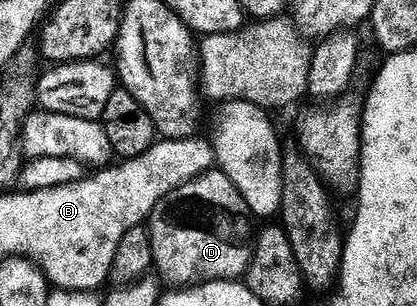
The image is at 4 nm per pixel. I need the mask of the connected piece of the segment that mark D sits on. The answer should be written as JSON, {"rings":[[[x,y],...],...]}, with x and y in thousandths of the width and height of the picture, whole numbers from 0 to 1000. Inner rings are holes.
{"rings":[[[525,552],[460,585],[420,631],[400,667],[403,693],[386,716],[367,712],[360,729],[372,876],[381,895],[412,922],[412,931],[468,931],[511,912],[573,915],[604,863],[609,804],[607,706],[600,699],[580,631]]]}

